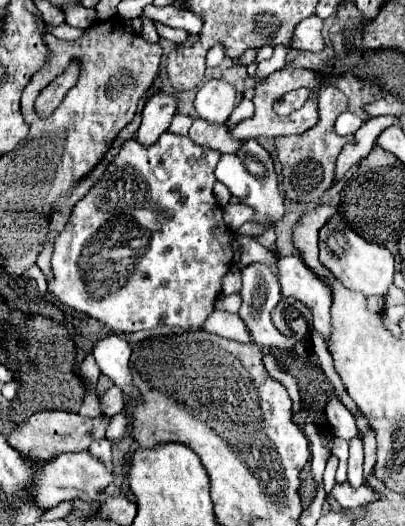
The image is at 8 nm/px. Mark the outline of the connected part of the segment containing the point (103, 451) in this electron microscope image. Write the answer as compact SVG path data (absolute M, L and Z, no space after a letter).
M107 438L93 442L93 444L89 446L89 452L91 452L93 456L97 456L101 462L105 462L105 466L107 466L109 470L113 470L113 462L111 462L111 442L109 442Z

